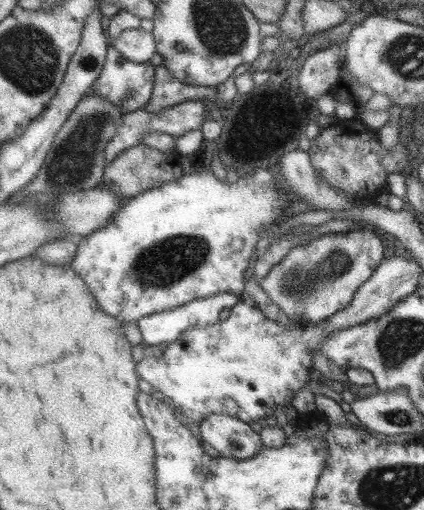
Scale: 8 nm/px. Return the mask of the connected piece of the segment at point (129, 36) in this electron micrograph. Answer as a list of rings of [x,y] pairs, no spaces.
[[[144,28],[122,31],[113,40],[112,45],[117,48],[117,51],[120,51],[127,60],[135,63],[150,62],[157,54],[154,35]]]

